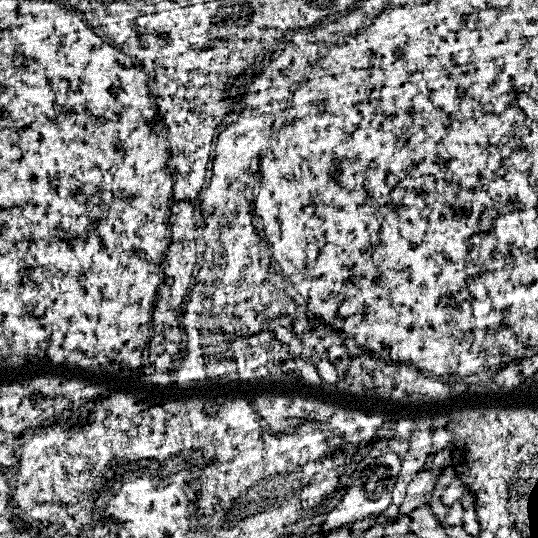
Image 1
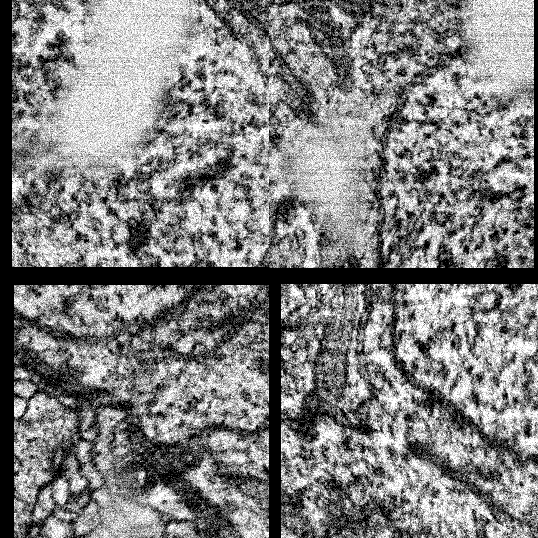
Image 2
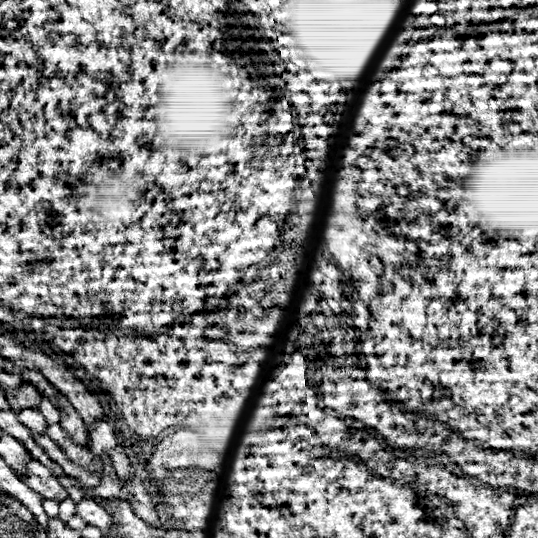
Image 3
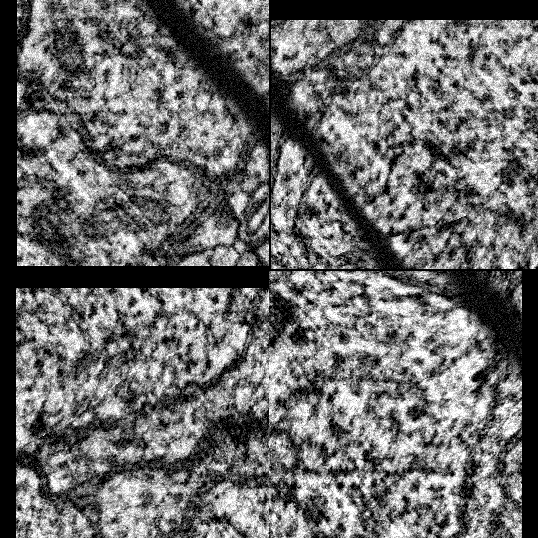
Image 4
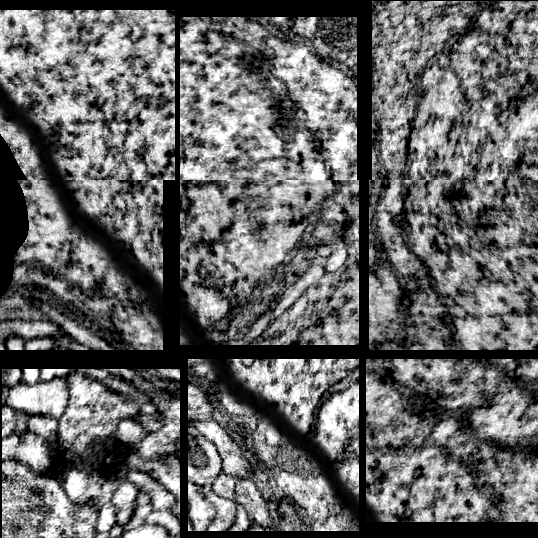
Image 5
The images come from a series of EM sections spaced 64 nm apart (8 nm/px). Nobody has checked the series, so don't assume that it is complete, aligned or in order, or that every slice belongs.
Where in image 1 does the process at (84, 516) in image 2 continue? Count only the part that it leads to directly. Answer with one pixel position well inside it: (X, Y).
(424, 524)

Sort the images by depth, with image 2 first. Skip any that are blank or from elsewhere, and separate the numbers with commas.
2, 1, 4, 5, 3

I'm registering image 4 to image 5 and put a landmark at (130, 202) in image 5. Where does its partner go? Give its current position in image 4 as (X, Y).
(458, 240)

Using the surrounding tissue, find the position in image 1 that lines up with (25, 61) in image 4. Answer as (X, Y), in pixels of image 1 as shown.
(182, 376)

